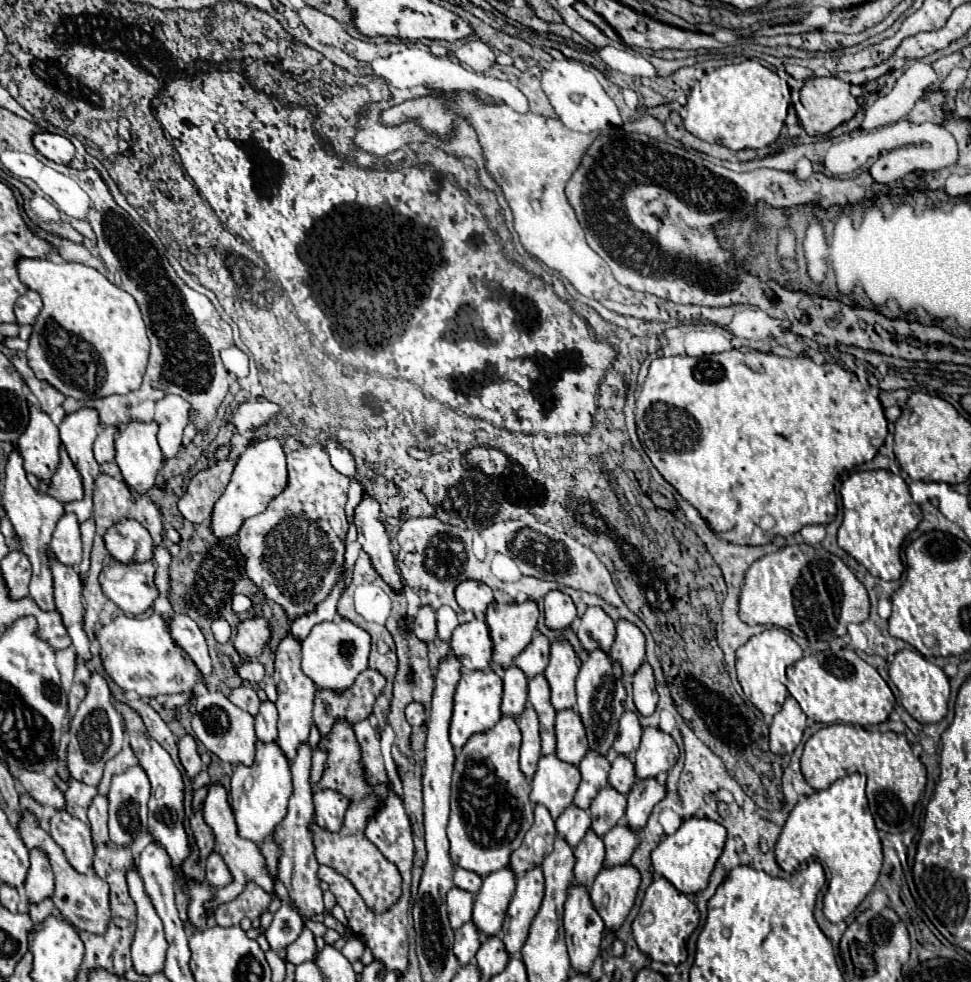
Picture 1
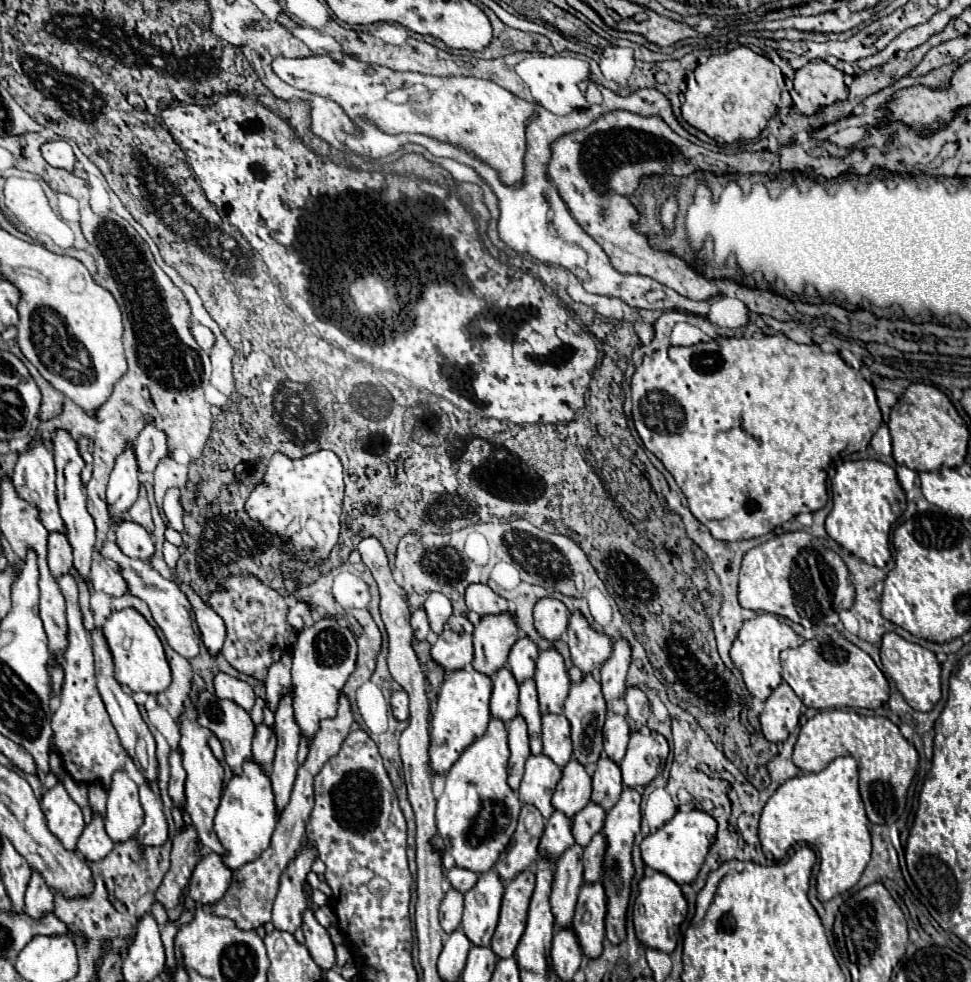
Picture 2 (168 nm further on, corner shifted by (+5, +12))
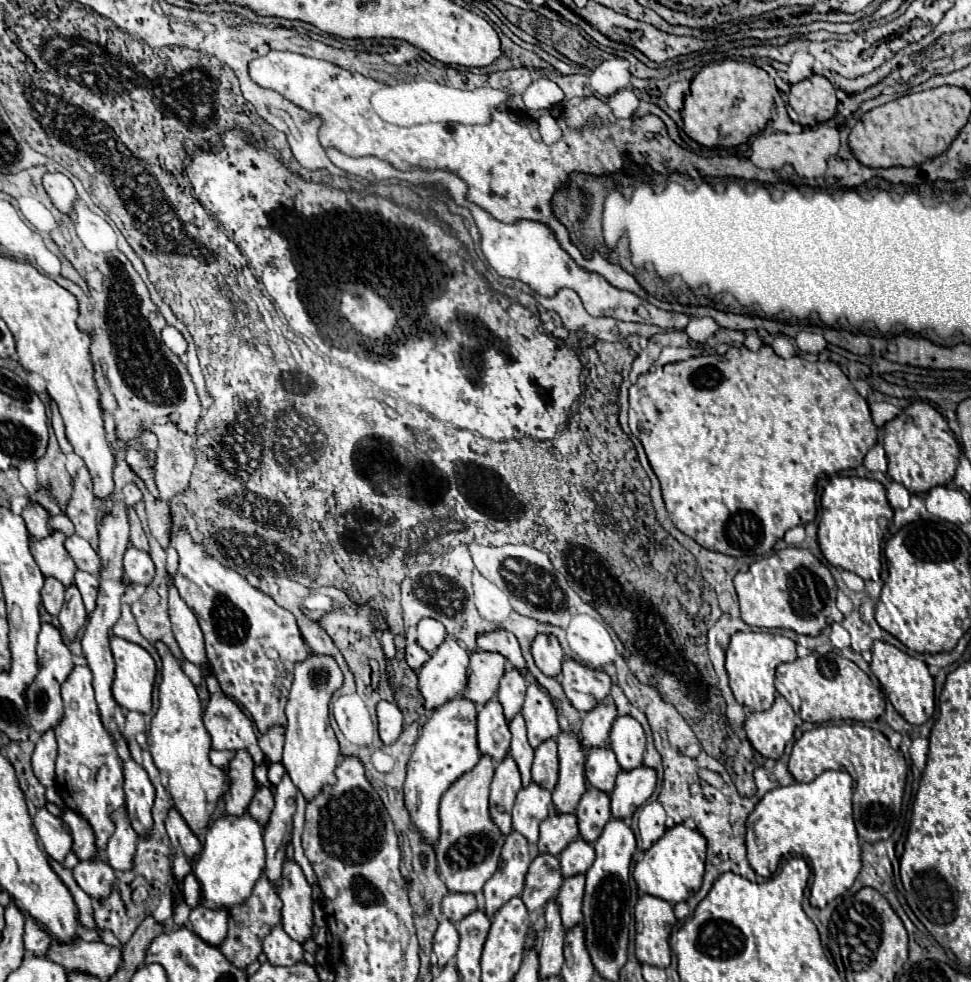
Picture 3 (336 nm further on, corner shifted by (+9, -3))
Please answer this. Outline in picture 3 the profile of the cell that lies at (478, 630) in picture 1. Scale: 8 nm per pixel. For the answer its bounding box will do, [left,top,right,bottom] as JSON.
[419,638,469,710]

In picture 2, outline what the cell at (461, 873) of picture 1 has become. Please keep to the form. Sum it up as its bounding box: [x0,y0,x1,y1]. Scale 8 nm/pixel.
[447,867,479,893]

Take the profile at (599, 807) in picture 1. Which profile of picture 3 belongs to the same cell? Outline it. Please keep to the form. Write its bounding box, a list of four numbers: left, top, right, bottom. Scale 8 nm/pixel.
[559,836,595,876]

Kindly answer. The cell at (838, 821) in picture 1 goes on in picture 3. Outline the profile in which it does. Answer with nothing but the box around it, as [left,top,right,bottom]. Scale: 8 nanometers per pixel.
[747,770,861,908]

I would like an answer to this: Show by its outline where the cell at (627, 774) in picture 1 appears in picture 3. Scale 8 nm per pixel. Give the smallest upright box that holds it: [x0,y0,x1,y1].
[575,786,611,842]

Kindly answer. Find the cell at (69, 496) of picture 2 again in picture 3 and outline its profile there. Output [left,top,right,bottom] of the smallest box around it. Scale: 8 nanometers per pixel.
[59,584,87,640]

